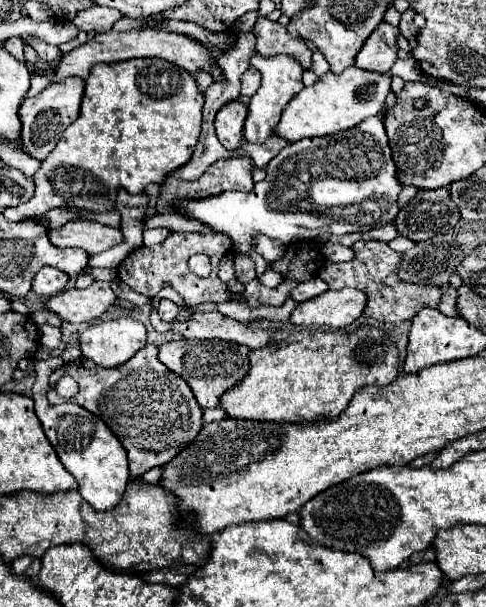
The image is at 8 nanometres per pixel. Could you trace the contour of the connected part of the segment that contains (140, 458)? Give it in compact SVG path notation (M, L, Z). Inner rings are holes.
M145 345L135 353L135 357L117 369L99 367L85 357L61 365L49 377L49 405L59 405L61 401L65 403L65 399L55 391L57 381L65 375L73 377L79 385L79 393L69 401L103 419L103 423L123 443L133 479L153 467L169 463L197 437L203 427L203 409L189 391L189 385L183 379L177 379L177 375L169 375L169 369L157 359L157 345Z

